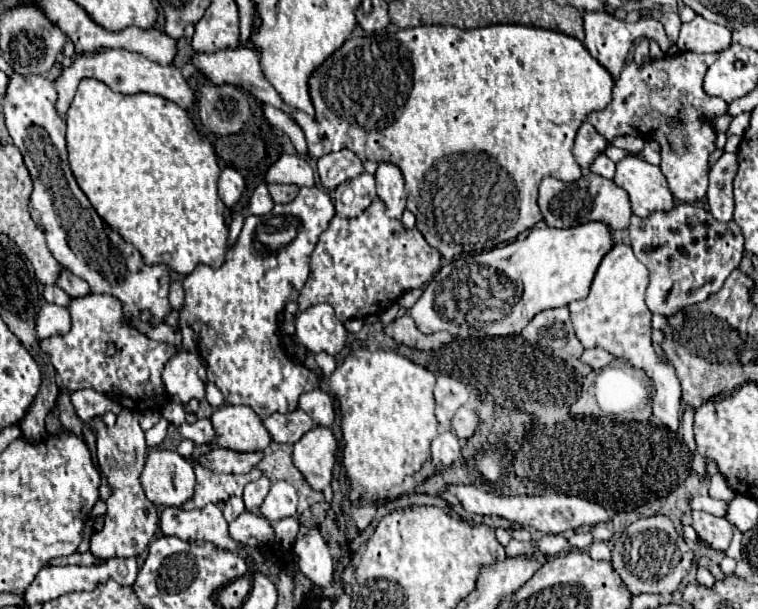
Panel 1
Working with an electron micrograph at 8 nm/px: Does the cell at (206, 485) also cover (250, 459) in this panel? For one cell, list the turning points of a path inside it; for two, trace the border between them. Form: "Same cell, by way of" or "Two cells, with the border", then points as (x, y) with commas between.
Two cells, with the border (214, 446), (213, 451), (201, 459), (201, 463), (214, 472), (247, 474), (253, 467), (257, 466)

